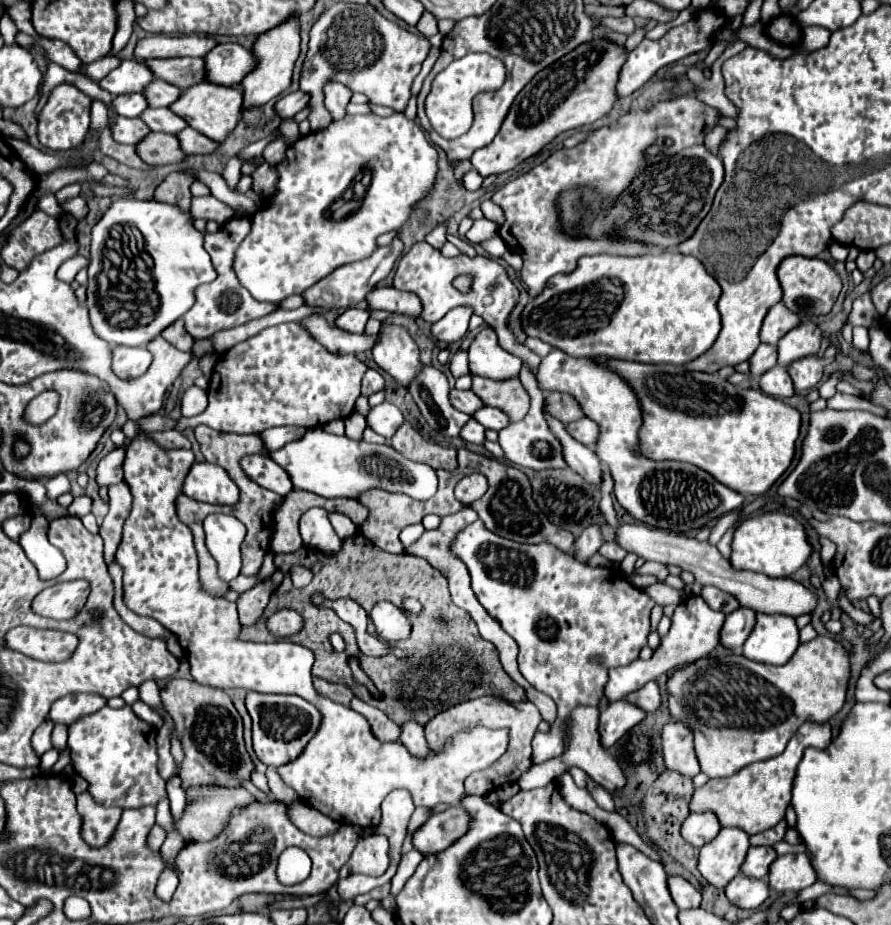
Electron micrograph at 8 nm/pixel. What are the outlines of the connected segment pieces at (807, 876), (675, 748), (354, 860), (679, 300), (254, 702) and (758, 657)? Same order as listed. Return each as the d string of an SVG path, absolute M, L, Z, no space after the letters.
M785 854L771 864L767 884L777 894L789 890L803 890L815 884L815 872L805 854Z
M677 720L665 724L661 732L661 744L663 744L663 760L669 770L683 772L683 776L691 778L701 772L693 752L693 734L687 724L681 724Z
M377 832L363 834L355 850L351 852L351 858L340 869L339 878L345 878L351 872L359 872L367 876L381 876L389 866L387 848L389 848L387 836L377 834Z
M663 250L643 256L583 256L571 274L557 274L545 284L543 292L527 302L521 312L523 332L539 338L569 356L609 356L647 364L685 364L705 354L719 336L721 320L717 300L721 286L705 272L703 264L681 252Z
M247 692L245 698L249 716L253 718L253 748L261 762L267 766L283 766L295 760L309 738L315 734L321 714L319 710L299 696L285 696L285 694L261 694L261 692Z
M757 614L757 624L743 644L743 656L765 664L785 664L799 646L799 628L795 618L775 614Z

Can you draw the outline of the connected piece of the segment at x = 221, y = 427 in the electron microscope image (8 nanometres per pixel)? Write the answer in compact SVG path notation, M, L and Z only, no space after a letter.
M299 322L277 324L261 330L257 336L243 340L223 352L209 378L209 406L205 412L193 418L179 418L175 430L183 432L185 428L197 428L201 424L219 430L219 432L235 432L235 434L259 434L267 428L275 426L301 426L301 428L317 428L327 424L329 420L349 416L353 412L355 400L361 394L361 378L367 366L357 356L337 356L331 354L323 344L319 344L311 332L305 332L305 326Z

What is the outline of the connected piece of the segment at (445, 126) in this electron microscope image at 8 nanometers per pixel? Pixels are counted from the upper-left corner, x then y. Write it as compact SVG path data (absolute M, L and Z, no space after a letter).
M467 54L455 62L451 62L431 84L431 92L425 98L425 114L433 126L433 130L451 140L459 138L471 128L471 98L481 92L497 92L503 86L505 68L501 60L487 54Z

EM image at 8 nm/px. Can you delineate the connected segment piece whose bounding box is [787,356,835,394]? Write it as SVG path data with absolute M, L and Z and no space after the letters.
M811 356L811 358L803 358L803 360L793 362L787 372L793 380L795 392L801 394L801 392L807 392L807 390L815 388L821 382L824 366L834 360L835 357L819 359L817 356Z

